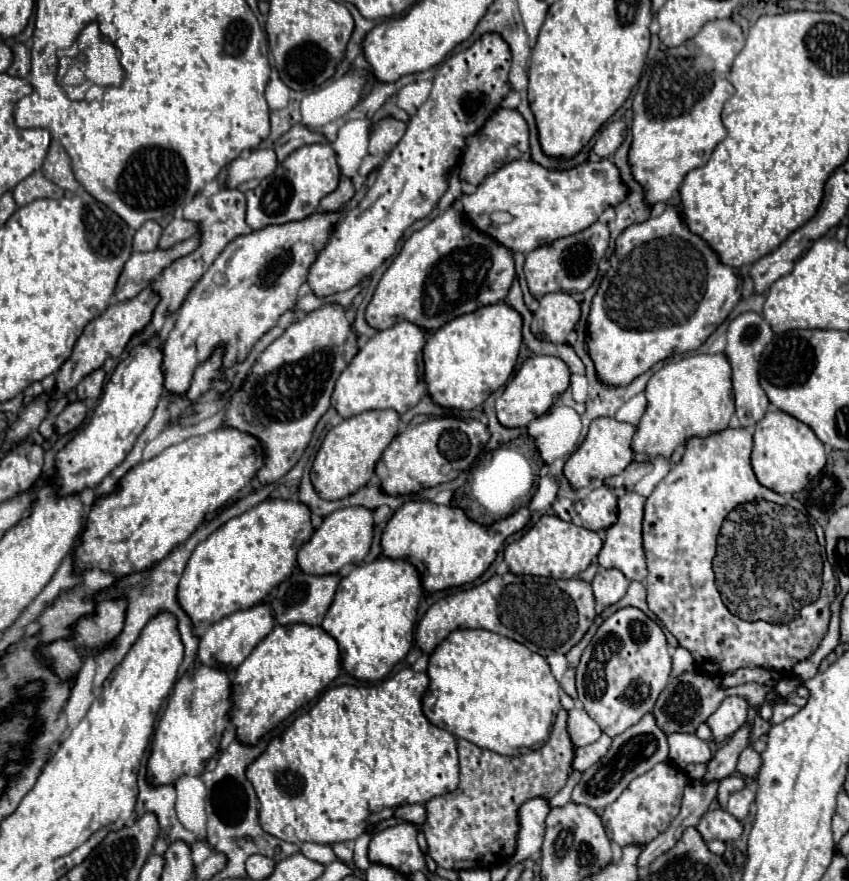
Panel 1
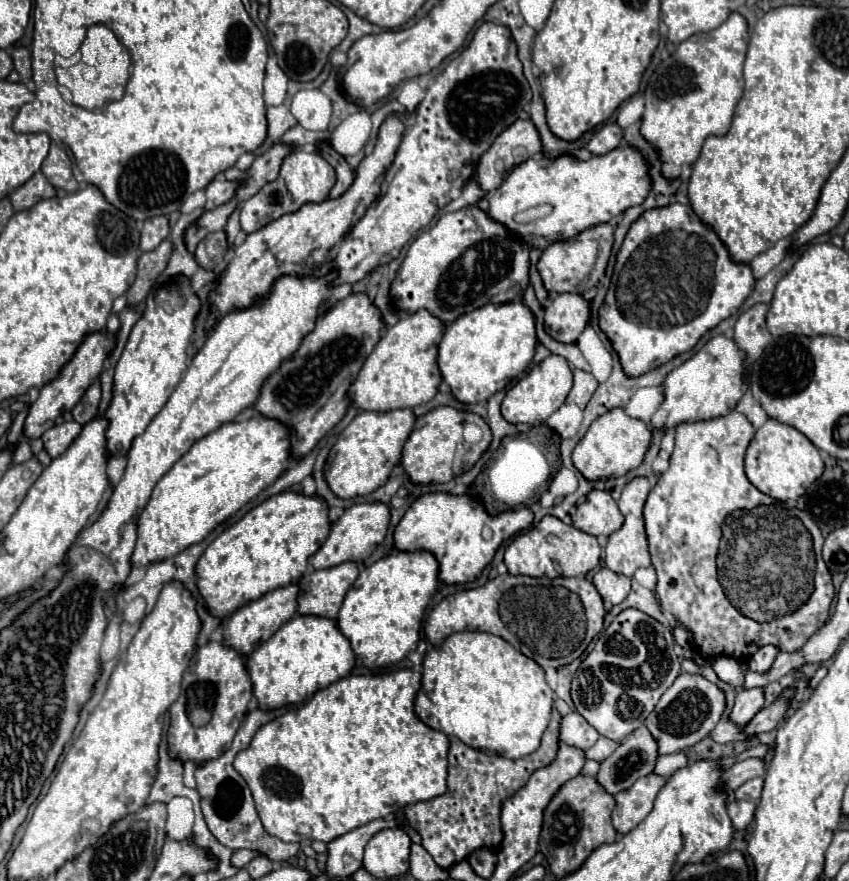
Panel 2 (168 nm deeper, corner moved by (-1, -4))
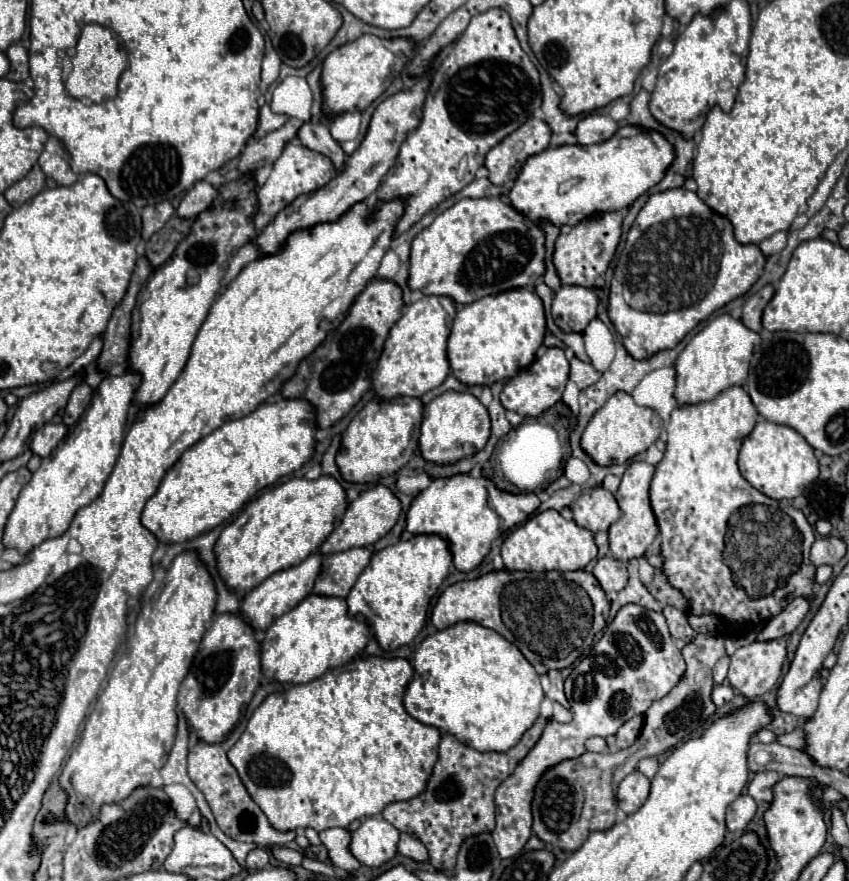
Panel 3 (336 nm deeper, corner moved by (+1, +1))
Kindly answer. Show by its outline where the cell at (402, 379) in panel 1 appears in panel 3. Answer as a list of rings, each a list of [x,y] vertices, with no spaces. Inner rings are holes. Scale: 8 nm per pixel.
[[[421,297],[409,305],[401,319],[391,327],[383,345],[377,367],[371,373],[373,391],[381,399],[395,397],[423,397],[429,389],[439,387],[449,375],[447,363],[447,337],[455,317],[455,303],[447,297]]]

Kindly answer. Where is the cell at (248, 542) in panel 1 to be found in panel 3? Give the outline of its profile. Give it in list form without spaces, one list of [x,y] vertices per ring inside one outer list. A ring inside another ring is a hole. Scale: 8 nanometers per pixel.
[[[321,475],[315,481],[293,477],[287,483],[265,491],[245,505],[215,543],[213,551],[221,579],[231,591],[245,595],[273,573],[299,565],[321,547],[327,535],[335,529],[337,519],[341,521],[345,509],[345,491],[329,475]]]

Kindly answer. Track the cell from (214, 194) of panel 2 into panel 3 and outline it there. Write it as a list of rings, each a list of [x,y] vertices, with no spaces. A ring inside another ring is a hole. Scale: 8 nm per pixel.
[[[199,181],[181,201],[177,215],[181,217],[195,217],[203,211],[207,211],[211,207],[211,203],[217,199],[219,189],[215,189],[213,185],[209,185],[207,181]]]

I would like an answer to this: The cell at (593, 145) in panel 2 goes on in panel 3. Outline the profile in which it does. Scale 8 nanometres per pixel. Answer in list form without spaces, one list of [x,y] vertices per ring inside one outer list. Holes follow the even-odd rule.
[[[593,113],[593,115],[587,115],[583,121],[579,121],[575,135],[579,145],[595,145],[611,139],[617,129],[619,125],[609,115]]]

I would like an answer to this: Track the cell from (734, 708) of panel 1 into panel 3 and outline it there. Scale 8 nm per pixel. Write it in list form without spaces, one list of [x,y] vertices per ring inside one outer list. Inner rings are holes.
[[[787,637],[739,647],[731,655],[729,683],[751,701],[771,691],[781,675],[781,665],[787,655],[785,647]]]

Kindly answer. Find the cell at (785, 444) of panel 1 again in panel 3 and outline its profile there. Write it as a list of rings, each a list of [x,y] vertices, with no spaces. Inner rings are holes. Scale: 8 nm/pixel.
[[[759,421],[755,429],[745,437],[739,451],[739,471],[741,475],[761,493],[771,499],[793,499],[803,493],[803,489],[817,479],[819,461],[813,447],[805,441],[801,433],[787,425]]]

